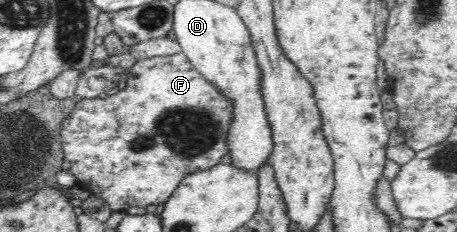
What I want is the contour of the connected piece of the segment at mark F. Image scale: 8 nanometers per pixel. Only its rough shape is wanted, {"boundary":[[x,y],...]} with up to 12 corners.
{"boundary":[[180,51],[60,123],[112,212],[227,154],[231,105]]}

